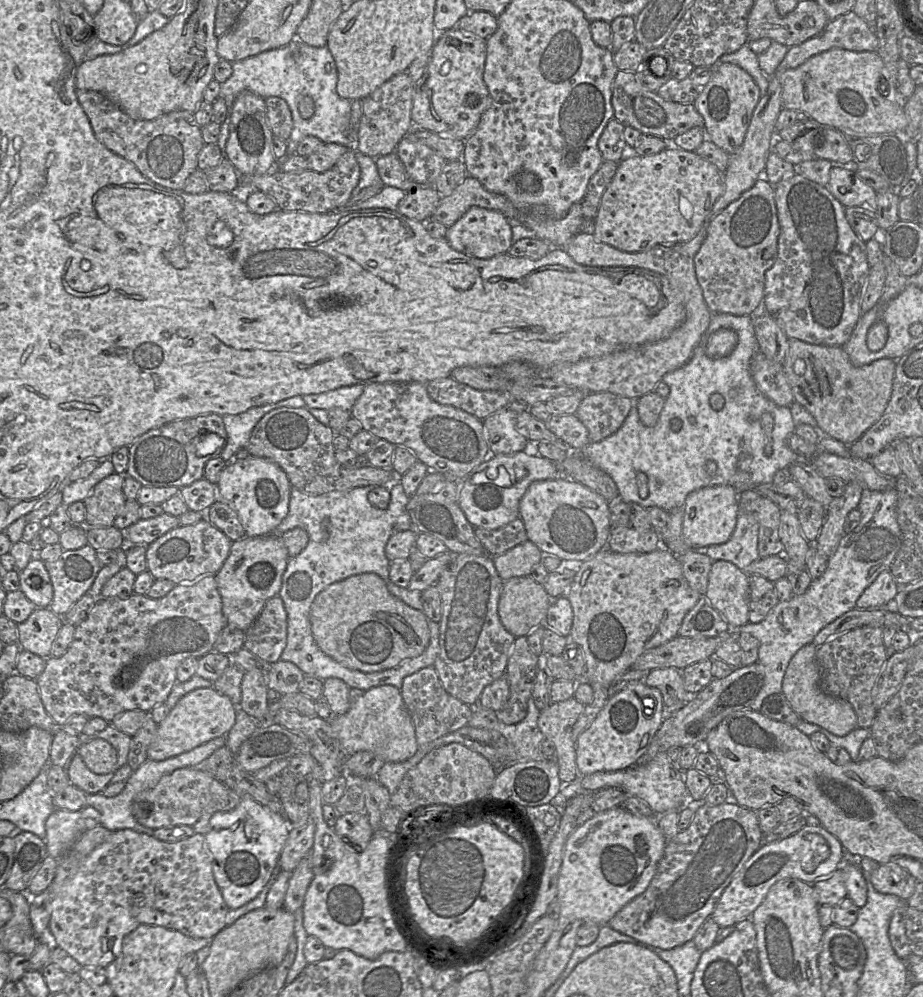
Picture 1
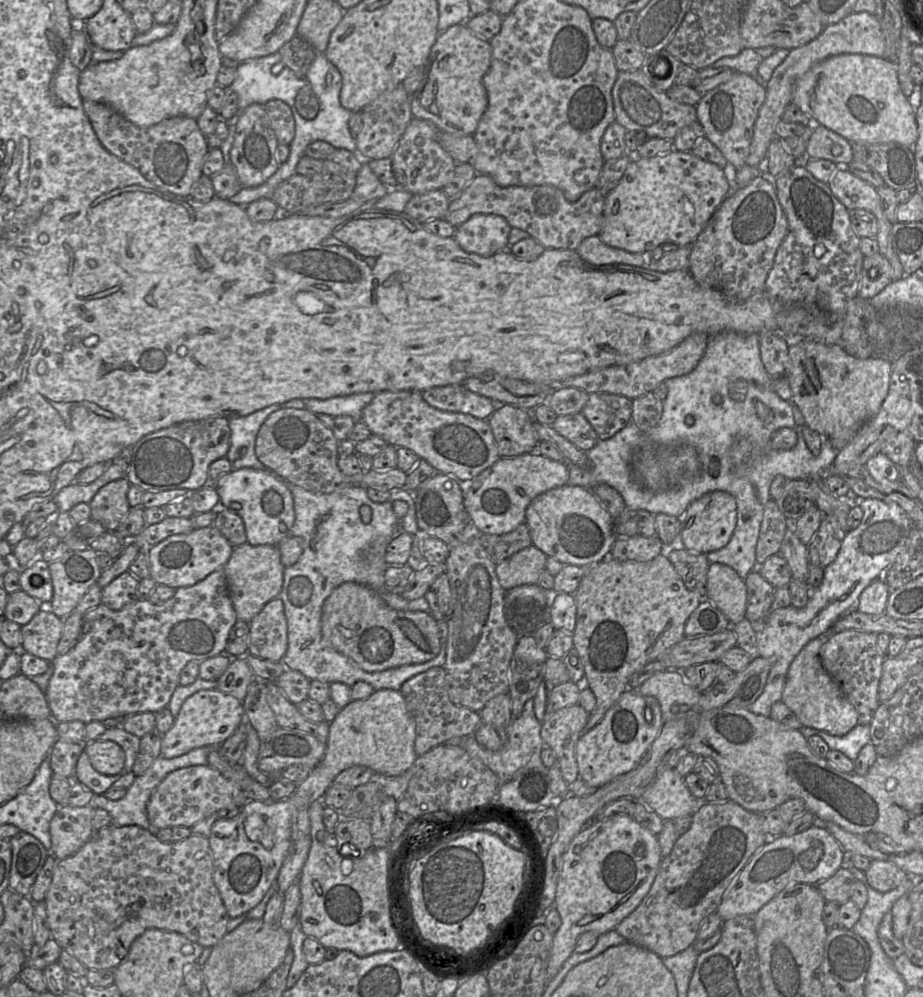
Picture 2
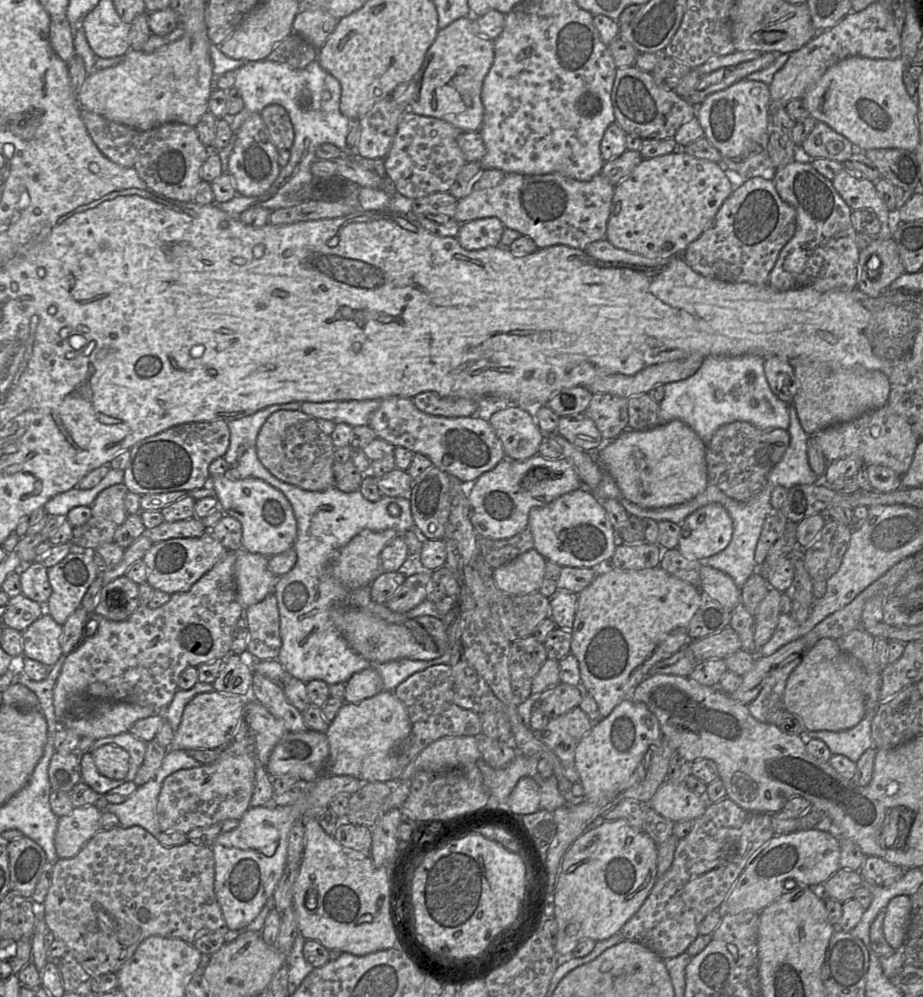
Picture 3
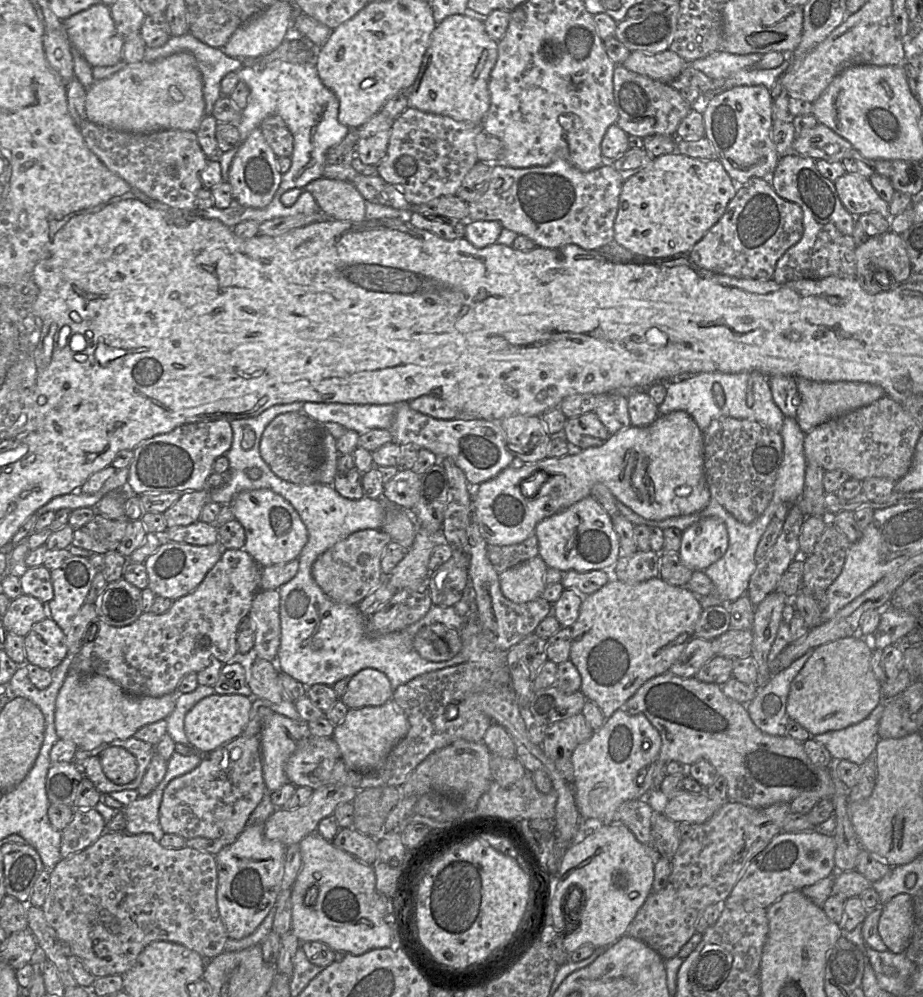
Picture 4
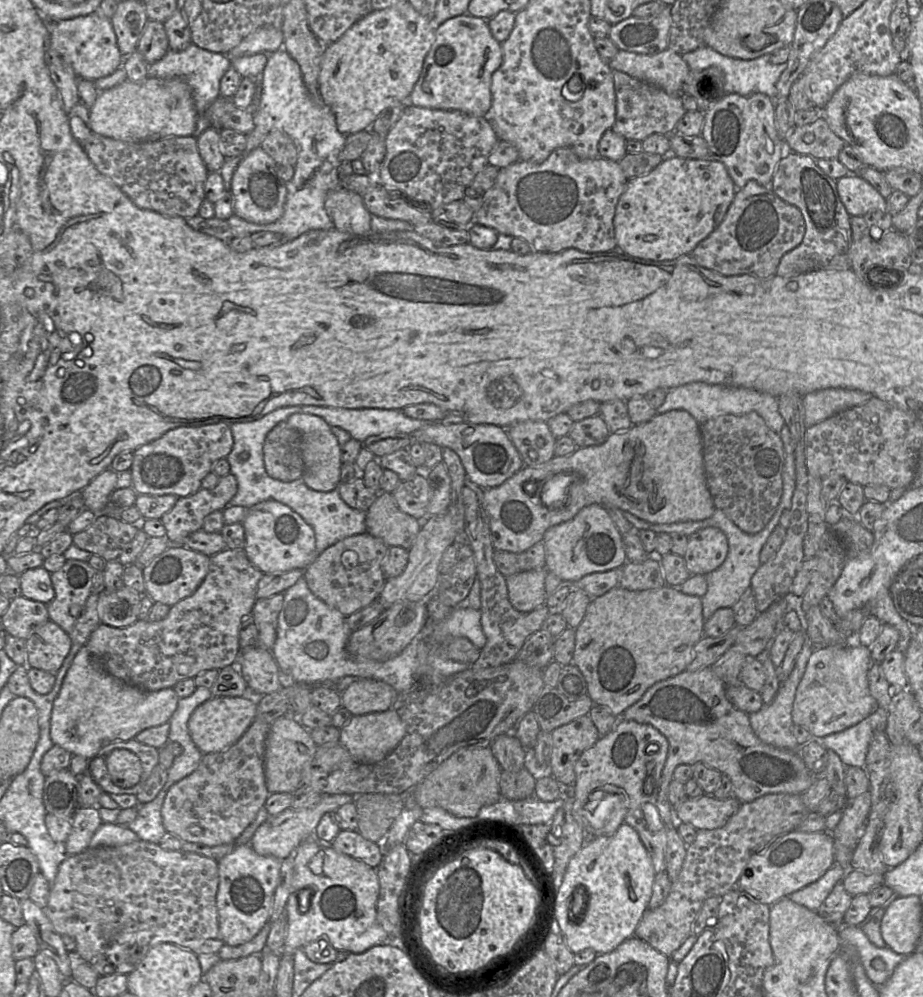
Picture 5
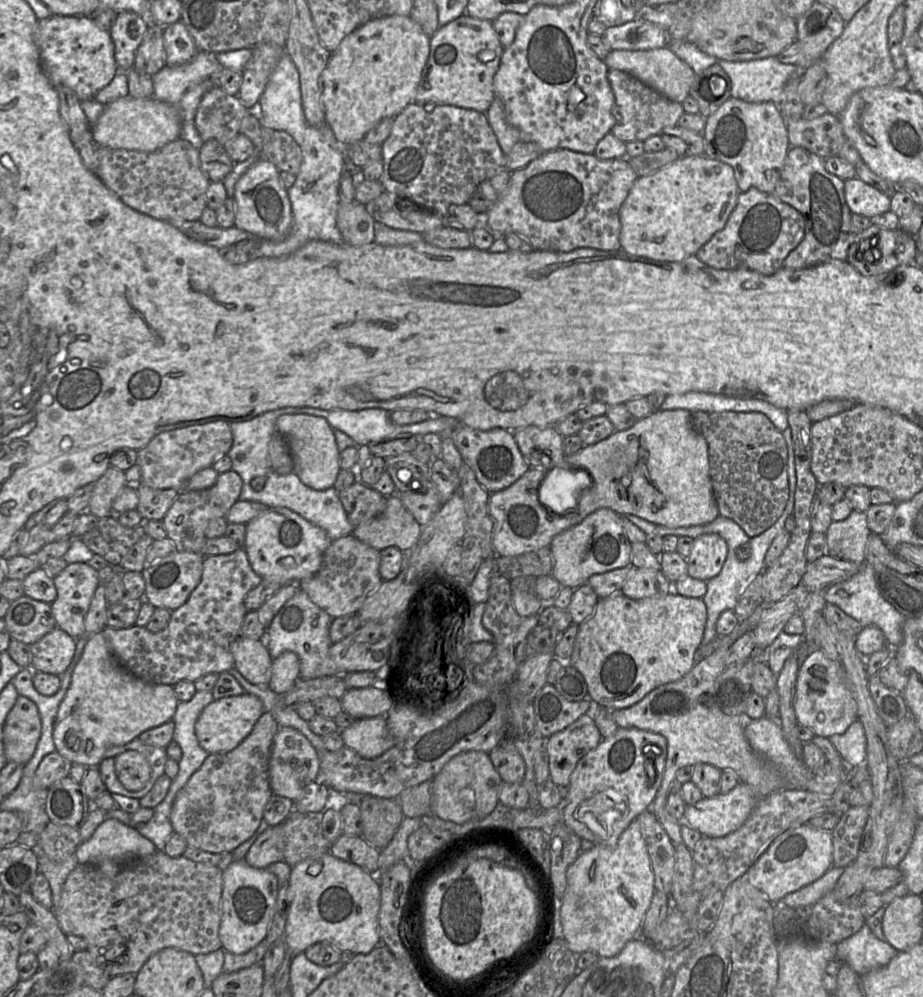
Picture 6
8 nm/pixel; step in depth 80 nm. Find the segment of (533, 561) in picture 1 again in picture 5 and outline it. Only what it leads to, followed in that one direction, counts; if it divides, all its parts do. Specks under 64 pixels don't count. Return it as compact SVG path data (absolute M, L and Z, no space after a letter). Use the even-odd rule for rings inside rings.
M547 569L519 572L506 577L508 598L519 612L531 612L546 604L545 578Z

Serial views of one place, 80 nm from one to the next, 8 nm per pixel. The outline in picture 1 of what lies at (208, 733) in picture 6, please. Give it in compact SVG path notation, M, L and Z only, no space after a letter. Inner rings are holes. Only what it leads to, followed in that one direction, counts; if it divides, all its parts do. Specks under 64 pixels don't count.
M198 688L183 696L168 716L158 724L156 734L147 750L149 760L162 761L188 752L215 738L226 736L234 726L237 707L214 688Z

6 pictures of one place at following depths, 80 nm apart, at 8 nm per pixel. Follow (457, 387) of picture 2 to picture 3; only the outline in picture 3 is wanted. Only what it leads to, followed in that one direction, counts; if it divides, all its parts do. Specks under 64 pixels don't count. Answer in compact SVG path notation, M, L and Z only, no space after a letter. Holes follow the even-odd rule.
M432 391L422 392L411 399L419 410L434 416L469 417L479 410L477 399L445 397Z

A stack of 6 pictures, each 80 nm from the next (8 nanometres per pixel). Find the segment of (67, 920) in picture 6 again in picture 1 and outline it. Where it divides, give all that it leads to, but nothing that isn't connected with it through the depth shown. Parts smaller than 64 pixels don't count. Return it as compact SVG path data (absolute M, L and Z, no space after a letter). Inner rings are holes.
M120 829L112 831L110 836L97 846L86 858L78 872L50 898L51 914L49 920L49 941L65 950L82 967L106 968L113 962L121 952L124 937L135 930L141 924L158 925L168 929L176 930L192 938L212 939L226 926L226 915L229 908L224 902L221 891L217 886L211 864L211 855L206 846L205 836L195 833L194 835L178 842L164 842L145 833L136 832L131 829Z

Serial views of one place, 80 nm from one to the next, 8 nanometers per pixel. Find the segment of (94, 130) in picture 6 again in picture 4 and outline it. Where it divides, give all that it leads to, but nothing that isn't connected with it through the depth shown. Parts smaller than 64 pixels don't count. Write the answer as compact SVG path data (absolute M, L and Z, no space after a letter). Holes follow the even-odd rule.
M179 52L148 62L127 63L112 76L86 89L86 119L123 132L148 134L162 130L197 131L205 116L203 80L195 57Z

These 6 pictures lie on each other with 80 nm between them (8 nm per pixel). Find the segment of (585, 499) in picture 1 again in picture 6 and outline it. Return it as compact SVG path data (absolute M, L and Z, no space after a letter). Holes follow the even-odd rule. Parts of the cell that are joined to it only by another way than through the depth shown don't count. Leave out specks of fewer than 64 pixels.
M600 508L581 523L557 534L549 548L553 556L551 576L563 587L577 589L596 574L631 566L631 543L624 534L621 515Z

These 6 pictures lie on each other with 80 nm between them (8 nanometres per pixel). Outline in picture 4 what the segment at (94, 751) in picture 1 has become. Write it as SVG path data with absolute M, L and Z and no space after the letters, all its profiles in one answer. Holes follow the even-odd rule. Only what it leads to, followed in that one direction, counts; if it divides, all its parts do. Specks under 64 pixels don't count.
M110 747L99 755L105 776L115 784L128 784L137 776L136 757L123 747Z

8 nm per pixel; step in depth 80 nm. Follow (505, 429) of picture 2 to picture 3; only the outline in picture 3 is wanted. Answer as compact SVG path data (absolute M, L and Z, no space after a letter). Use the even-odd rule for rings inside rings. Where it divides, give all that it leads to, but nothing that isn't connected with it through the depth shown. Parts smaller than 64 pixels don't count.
M516 405L497 410L491 414L489 423L502 443L506 458L514 461L523 461L539 454L540 445L548 436L537 425L533 411Z

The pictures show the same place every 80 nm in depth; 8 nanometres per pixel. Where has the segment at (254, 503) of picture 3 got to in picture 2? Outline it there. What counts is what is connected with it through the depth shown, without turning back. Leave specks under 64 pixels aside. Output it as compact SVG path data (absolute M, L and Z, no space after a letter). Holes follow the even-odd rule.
M242 468L231 470L212 482L220 497L220 504L235 512L244 522L247 542L257 546L278 545L291 535L294 524L294 503L292 494L283 480L269 470Z

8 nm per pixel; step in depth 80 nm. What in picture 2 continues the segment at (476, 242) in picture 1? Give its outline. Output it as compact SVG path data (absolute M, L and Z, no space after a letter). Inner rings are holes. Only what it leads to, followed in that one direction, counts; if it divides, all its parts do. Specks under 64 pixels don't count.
M475 214L456 227L453 238L468 253L492 256L508 249L511 228L502 216Z

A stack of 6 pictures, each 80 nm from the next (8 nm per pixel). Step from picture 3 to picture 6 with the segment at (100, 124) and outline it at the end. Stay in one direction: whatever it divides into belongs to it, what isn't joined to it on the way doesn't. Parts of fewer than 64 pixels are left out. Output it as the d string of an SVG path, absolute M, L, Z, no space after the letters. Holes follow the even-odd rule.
M178 138L153 152L99 148L97 176L124 204L154 219L200 220L210 181L200 167L199 150Z

